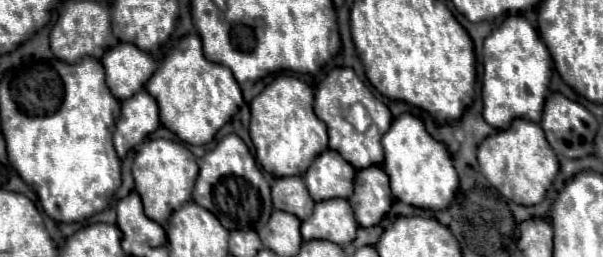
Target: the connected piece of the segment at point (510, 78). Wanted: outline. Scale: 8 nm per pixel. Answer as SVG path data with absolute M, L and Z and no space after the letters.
M508 16L502 26L484 40L484 120L500 130L508 128L516 118L540 122L550 76L552 58L536 28L522 16Z

